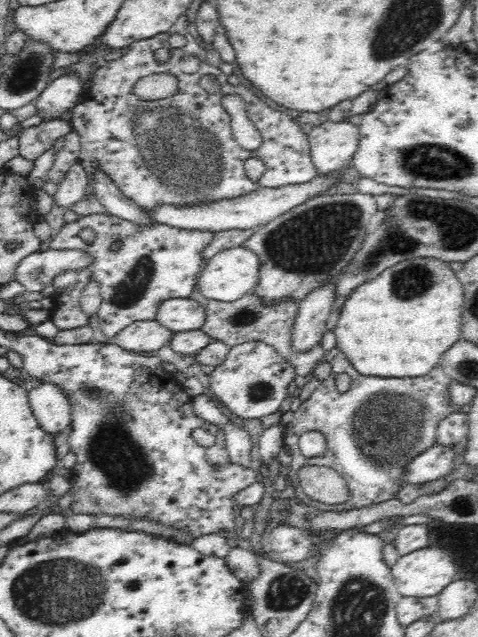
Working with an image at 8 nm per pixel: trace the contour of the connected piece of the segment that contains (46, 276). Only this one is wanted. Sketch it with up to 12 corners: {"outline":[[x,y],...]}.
{"outline":[[43,250],[25,257],[16,279],[43,291],[57,277],[87,271],[87,250]]}

